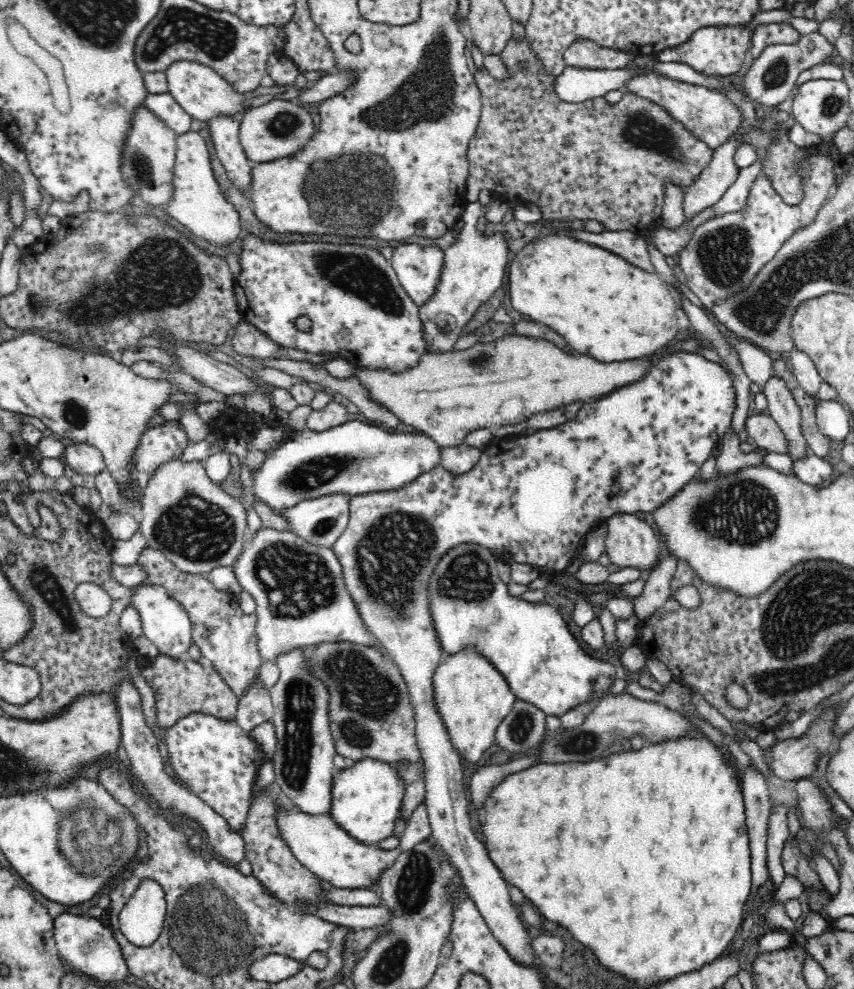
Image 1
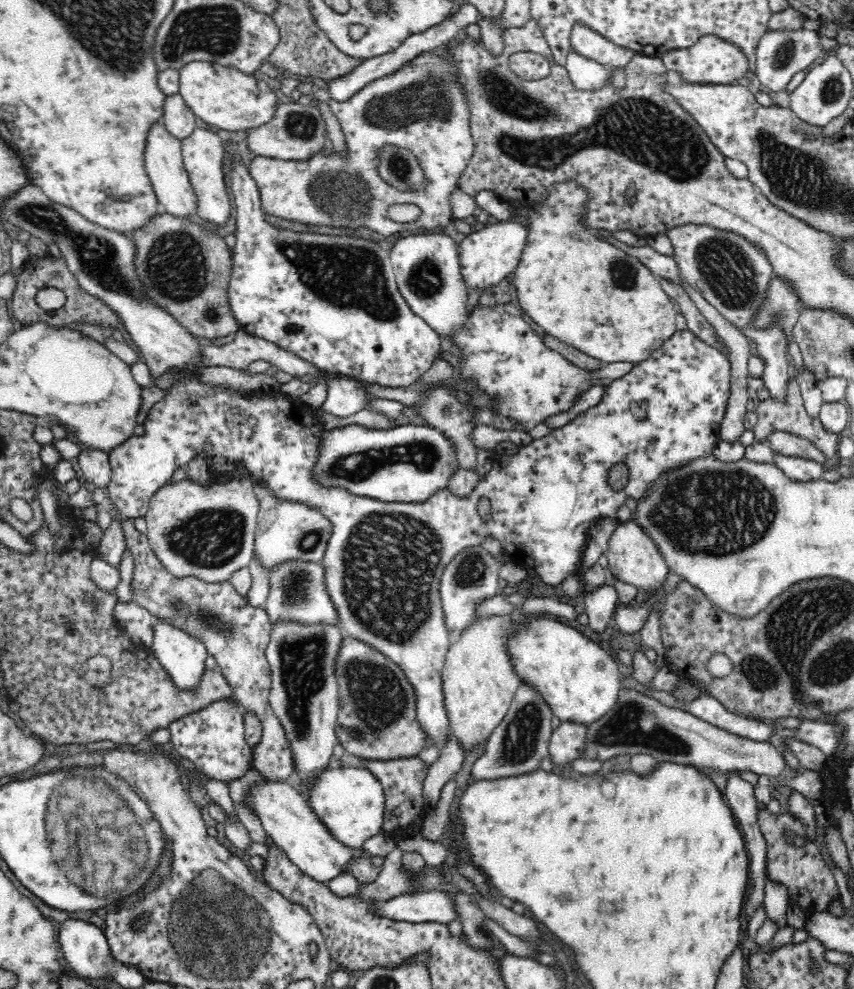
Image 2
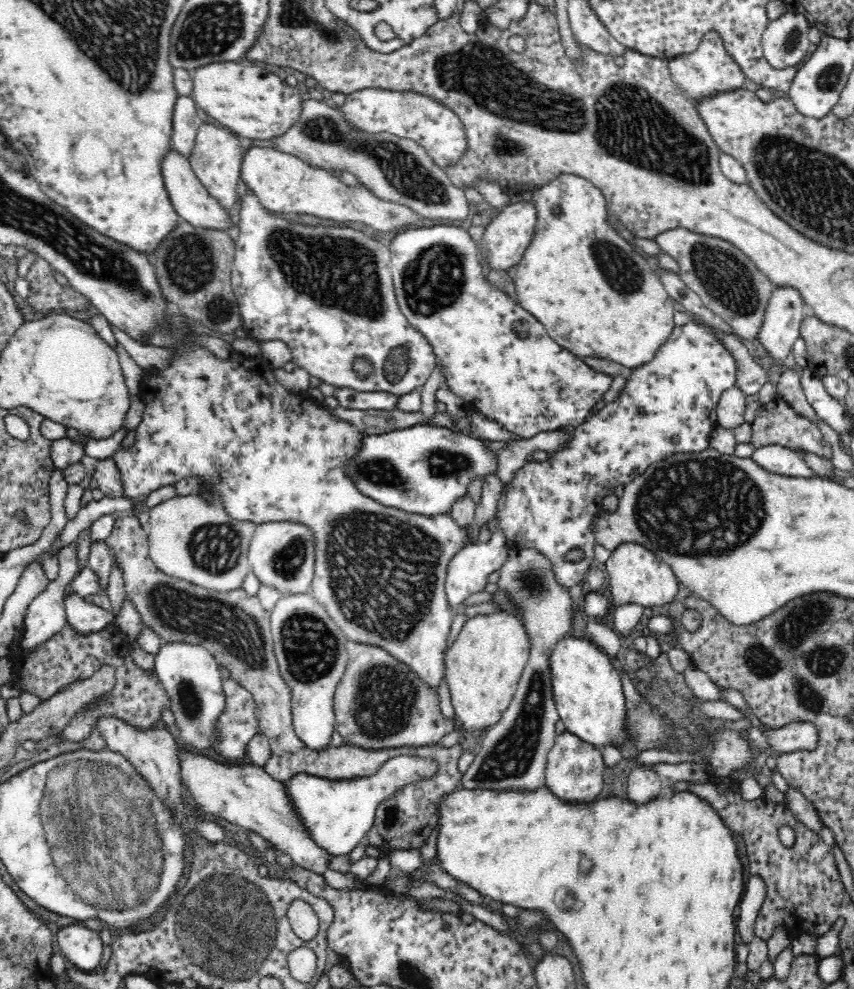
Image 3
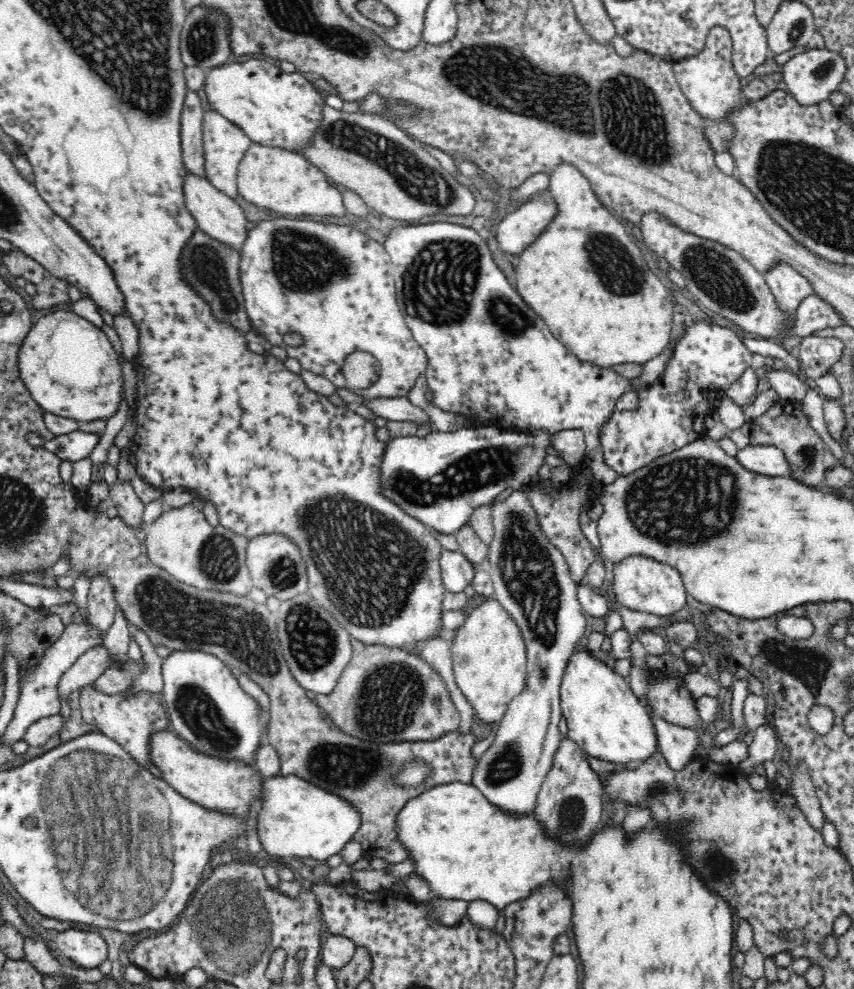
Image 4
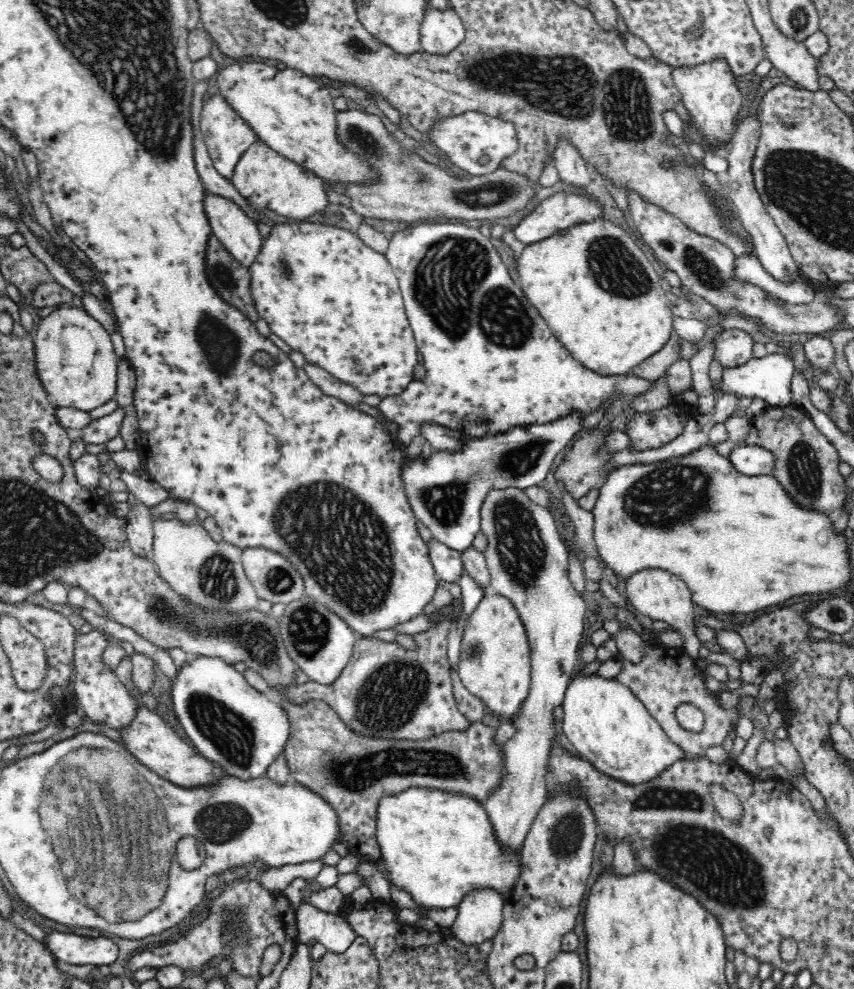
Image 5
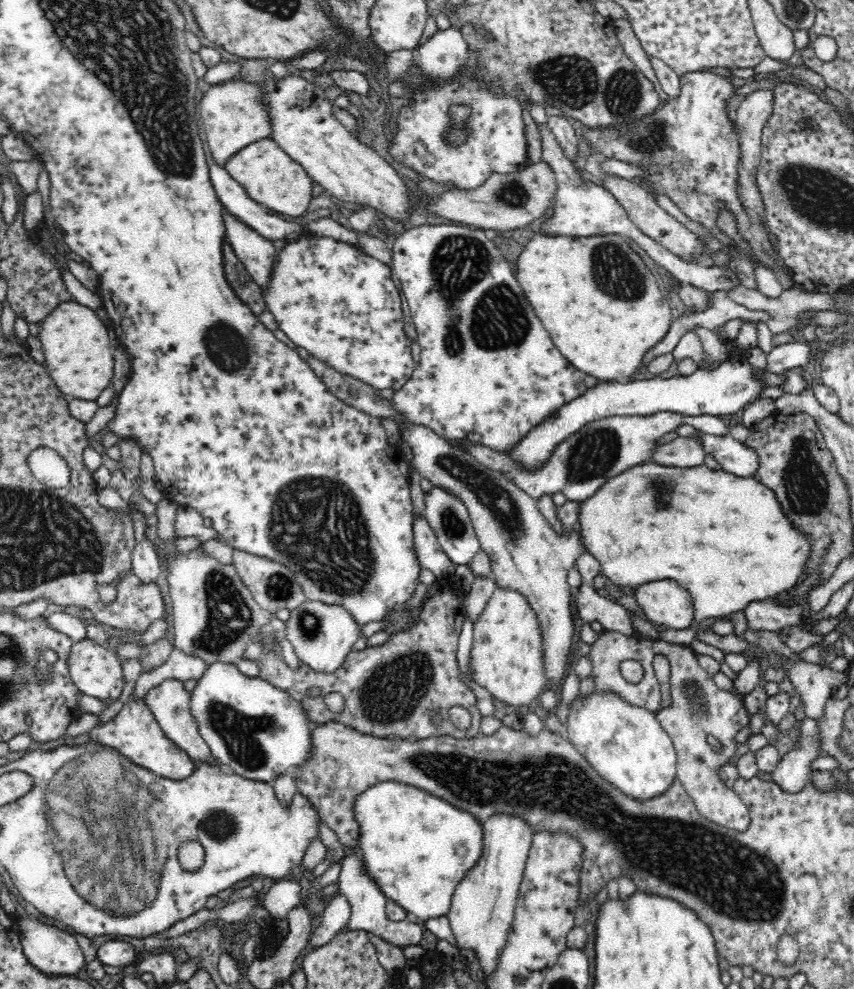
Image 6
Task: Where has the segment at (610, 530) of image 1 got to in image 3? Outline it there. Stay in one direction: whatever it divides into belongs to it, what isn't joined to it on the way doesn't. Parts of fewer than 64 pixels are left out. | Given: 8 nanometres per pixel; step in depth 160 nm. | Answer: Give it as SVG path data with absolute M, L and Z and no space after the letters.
M622 542L612 550L603 569L610 577L612 604L635 602L640 606L664 606L679 598L678 579L674 571L651 550L637 542Z

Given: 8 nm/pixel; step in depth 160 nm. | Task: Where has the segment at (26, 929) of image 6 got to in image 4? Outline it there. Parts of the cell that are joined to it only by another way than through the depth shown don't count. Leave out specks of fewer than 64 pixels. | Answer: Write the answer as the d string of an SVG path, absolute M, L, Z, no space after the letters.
M64 930L54 936L58 950L80 968L97 967L108 954L108 946L96 932Z

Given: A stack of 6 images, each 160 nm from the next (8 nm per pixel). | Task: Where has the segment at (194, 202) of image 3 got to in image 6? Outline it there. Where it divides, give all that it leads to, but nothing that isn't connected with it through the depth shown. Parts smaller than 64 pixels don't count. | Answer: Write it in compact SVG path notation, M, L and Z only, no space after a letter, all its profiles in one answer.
M226 210L222 214L222 221L226 231L225 241L234 249L252 280L257 285L266 286L276 260L276 248L272 241Z

